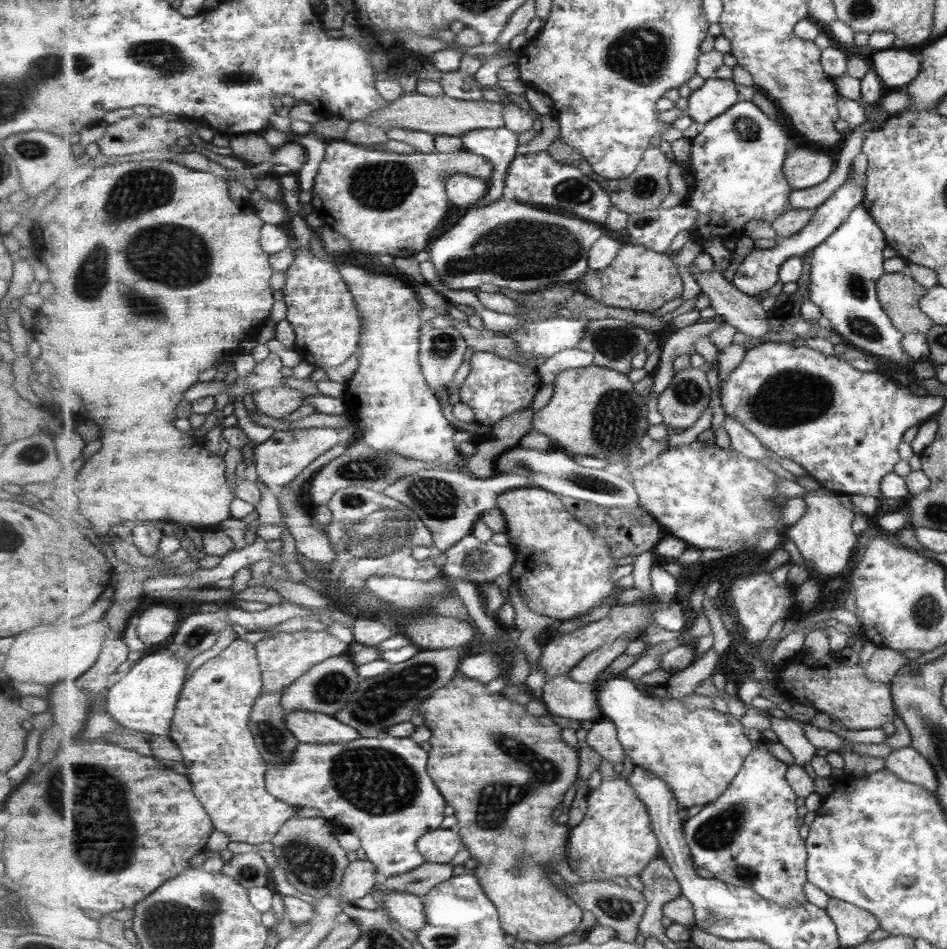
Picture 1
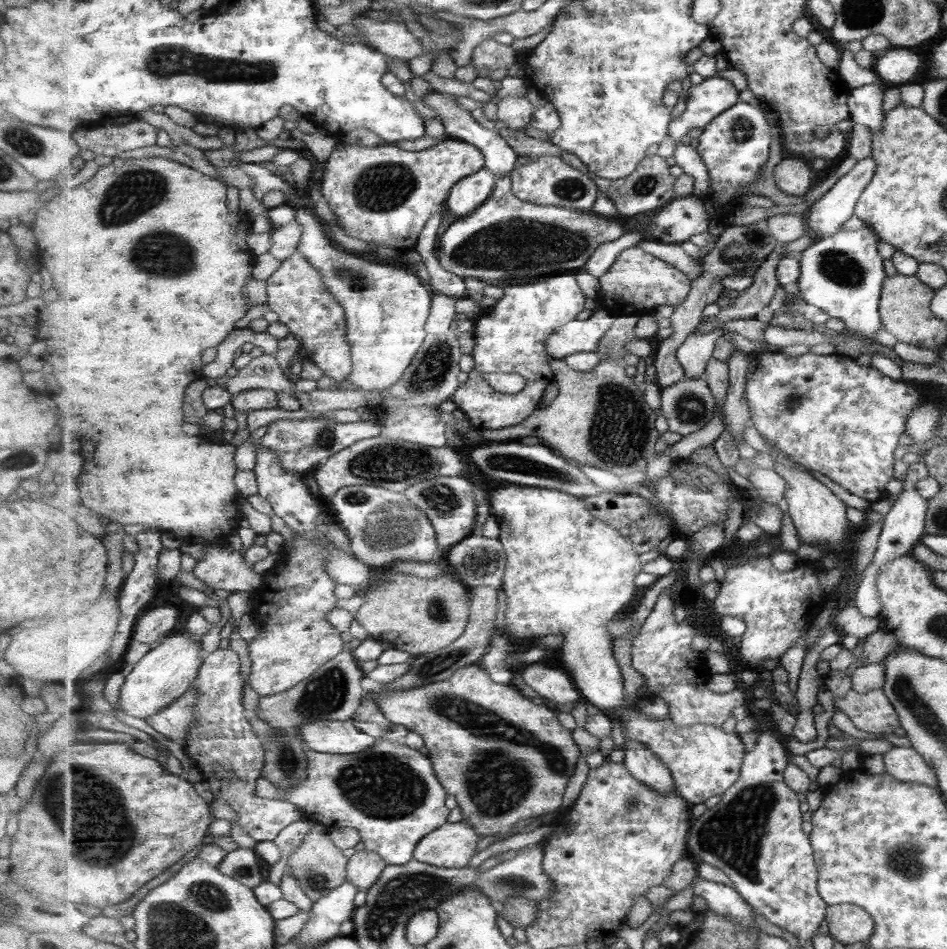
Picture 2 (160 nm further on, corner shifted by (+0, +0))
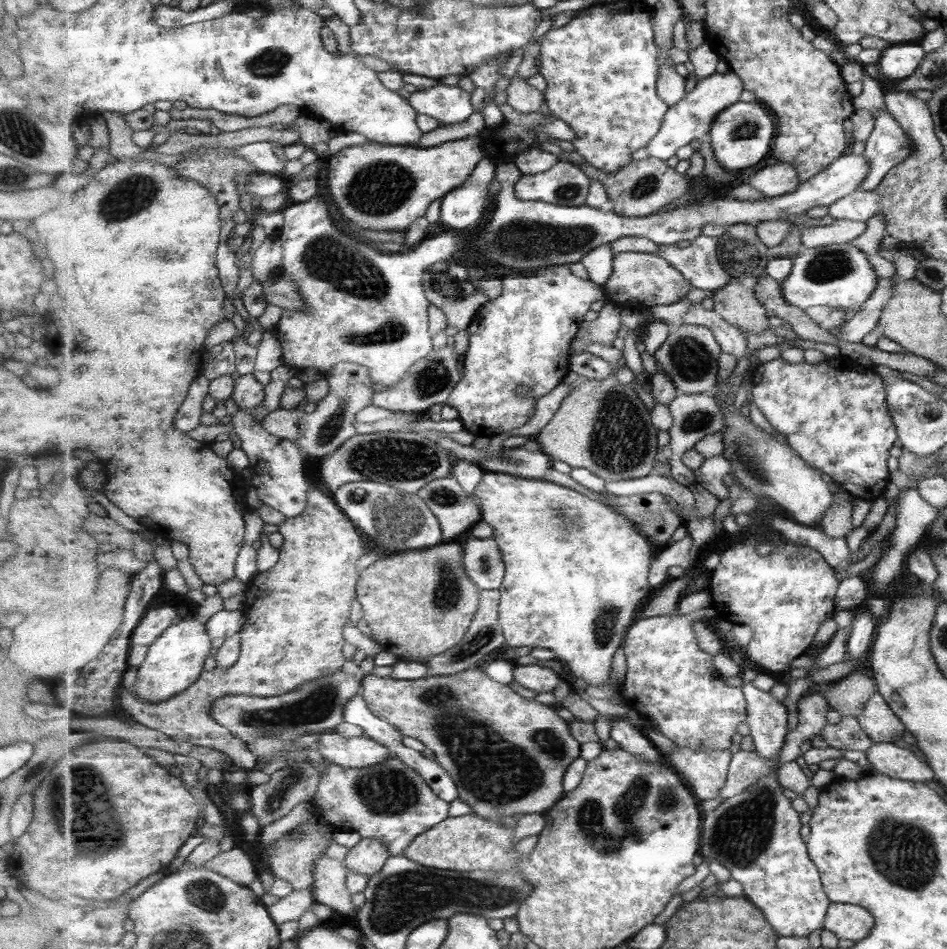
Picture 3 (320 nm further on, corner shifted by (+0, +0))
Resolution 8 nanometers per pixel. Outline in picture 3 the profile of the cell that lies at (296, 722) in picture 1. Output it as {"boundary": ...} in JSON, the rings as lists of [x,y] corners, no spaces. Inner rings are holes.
{"boundary":[[[334,730],[321,734],[315,748],[326,762],[346,768],[367,768],[391,759],[391,750],[369,736],[343,738]]]}

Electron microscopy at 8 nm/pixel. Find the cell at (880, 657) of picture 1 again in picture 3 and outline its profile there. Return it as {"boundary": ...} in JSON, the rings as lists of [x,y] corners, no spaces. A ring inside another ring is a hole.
{"boundary":[[[870,670],[857,672],[845,676],[835,683],[835,686],[826,690],[826,699],[830,706],[840,716],[859,717],[865,707],[867,700],[876,692],[876,686]]]}

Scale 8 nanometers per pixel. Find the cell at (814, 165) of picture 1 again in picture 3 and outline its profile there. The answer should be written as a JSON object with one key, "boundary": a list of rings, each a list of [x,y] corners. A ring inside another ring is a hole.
{"boundary":[[[778,162],[759,169],[748,179],[748,183],[761,195],[777,198],[795,192],[801,184],[801,178],[794,166]]]}

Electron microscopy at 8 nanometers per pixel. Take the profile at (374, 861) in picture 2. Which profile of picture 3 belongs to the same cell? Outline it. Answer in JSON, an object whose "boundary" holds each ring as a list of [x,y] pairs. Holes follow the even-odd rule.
{"boundary":[[[361,838],[349,850],[345,857],[345,865],[349,870],[372,877],[386,865],[390,850],[378,838]]]}

